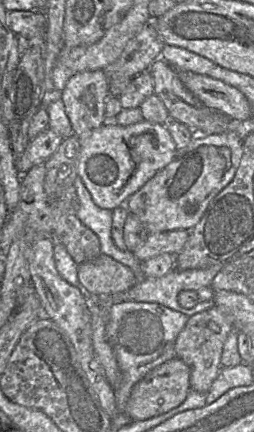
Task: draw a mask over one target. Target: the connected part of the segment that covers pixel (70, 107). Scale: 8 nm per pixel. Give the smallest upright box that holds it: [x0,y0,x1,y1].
[61,70,108,132]

